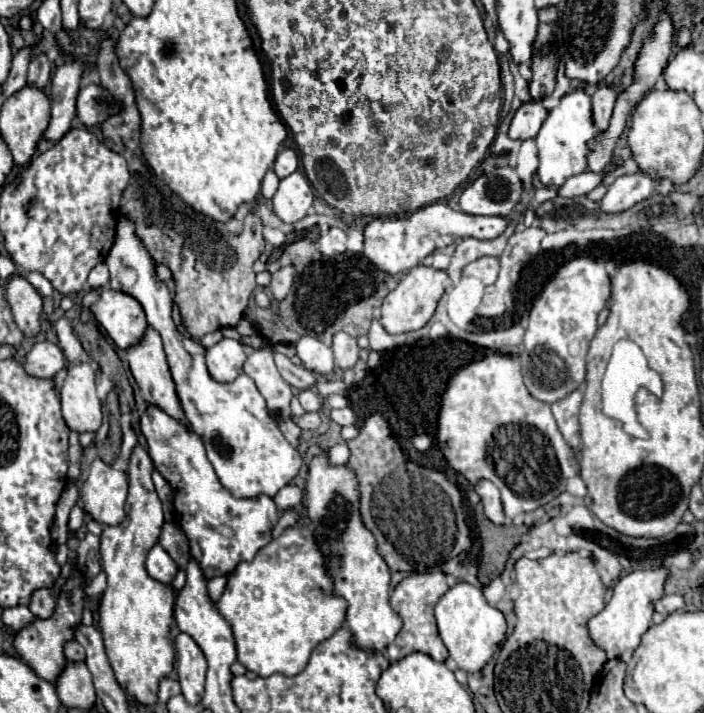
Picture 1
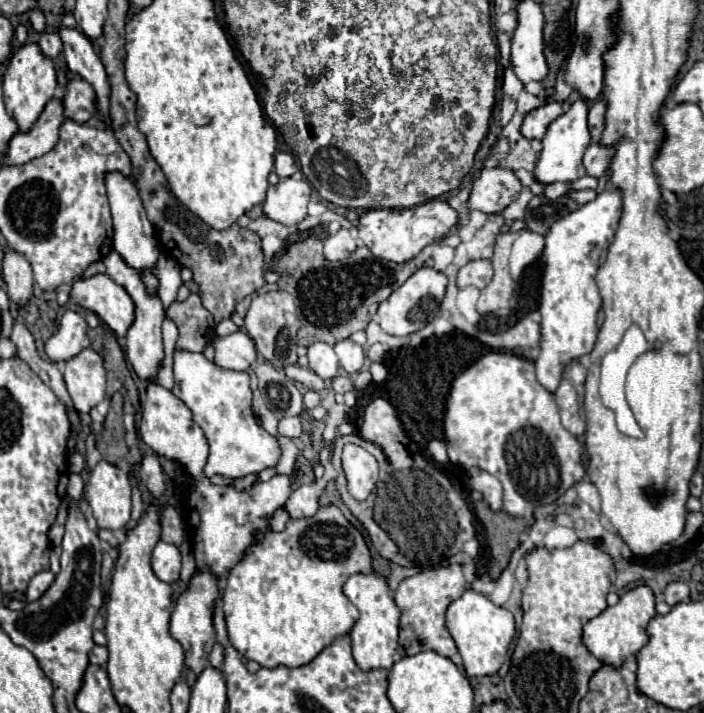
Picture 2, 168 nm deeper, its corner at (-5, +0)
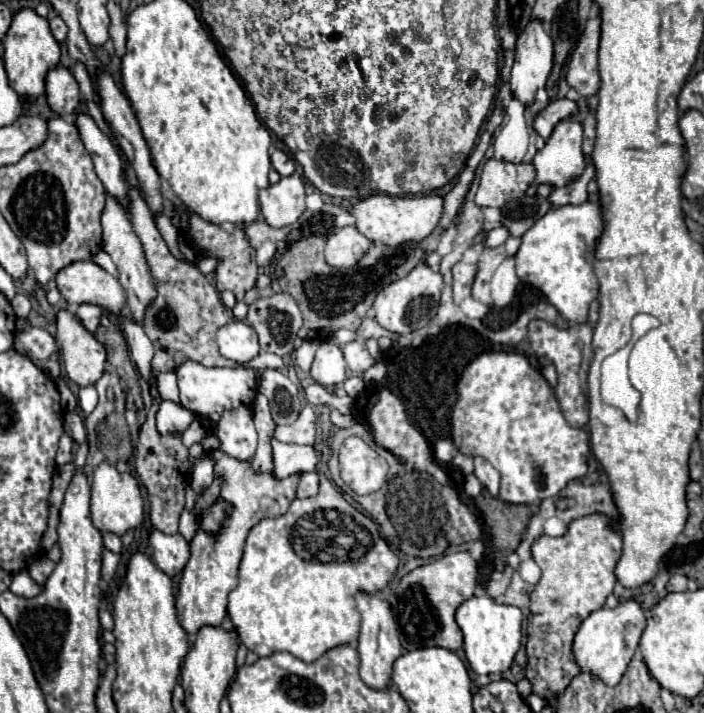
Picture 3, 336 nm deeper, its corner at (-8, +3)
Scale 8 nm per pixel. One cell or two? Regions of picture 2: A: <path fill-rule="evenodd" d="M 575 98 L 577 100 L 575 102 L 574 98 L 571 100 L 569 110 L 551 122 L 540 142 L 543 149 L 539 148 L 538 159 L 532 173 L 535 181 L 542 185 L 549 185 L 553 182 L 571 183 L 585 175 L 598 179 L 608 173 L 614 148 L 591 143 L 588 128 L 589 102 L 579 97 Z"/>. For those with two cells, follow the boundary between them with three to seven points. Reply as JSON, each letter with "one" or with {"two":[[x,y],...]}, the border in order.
{"A":{"two":[[590,142],[581,158],[586,174]]}}

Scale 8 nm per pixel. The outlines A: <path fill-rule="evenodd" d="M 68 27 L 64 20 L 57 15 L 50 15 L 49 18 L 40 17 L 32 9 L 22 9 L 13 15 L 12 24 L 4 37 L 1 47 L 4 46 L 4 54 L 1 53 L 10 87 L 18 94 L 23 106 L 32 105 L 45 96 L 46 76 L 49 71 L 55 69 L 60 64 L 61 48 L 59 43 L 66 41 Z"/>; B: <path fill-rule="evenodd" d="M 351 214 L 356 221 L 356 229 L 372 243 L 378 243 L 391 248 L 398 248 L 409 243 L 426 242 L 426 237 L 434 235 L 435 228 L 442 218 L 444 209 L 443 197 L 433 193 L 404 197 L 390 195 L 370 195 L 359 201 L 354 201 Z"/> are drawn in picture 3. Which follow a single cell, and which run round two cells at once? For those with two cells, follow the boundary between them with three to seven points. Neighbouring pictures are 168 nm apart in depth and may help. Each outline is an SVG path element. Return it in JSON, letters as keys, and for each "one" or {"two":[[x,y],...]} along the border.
{"A":{"two":[[48,18],[49,30],[58,44]]},"B":"one"}

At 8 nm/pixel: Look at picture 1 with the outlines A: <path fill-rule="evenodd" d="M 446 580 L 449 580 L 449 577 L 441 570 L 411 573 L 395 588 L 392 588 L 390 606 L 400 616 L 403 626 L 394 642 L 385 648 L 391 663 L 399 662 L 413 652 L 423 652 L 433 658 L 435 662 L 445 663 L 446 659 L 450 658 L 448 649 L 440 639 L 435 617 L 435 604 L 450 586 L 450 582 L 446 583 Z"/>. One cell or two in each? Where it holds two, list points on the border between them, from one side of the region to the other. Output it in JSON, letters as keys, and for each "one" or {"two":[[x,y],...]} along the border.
{"A":"one"}

